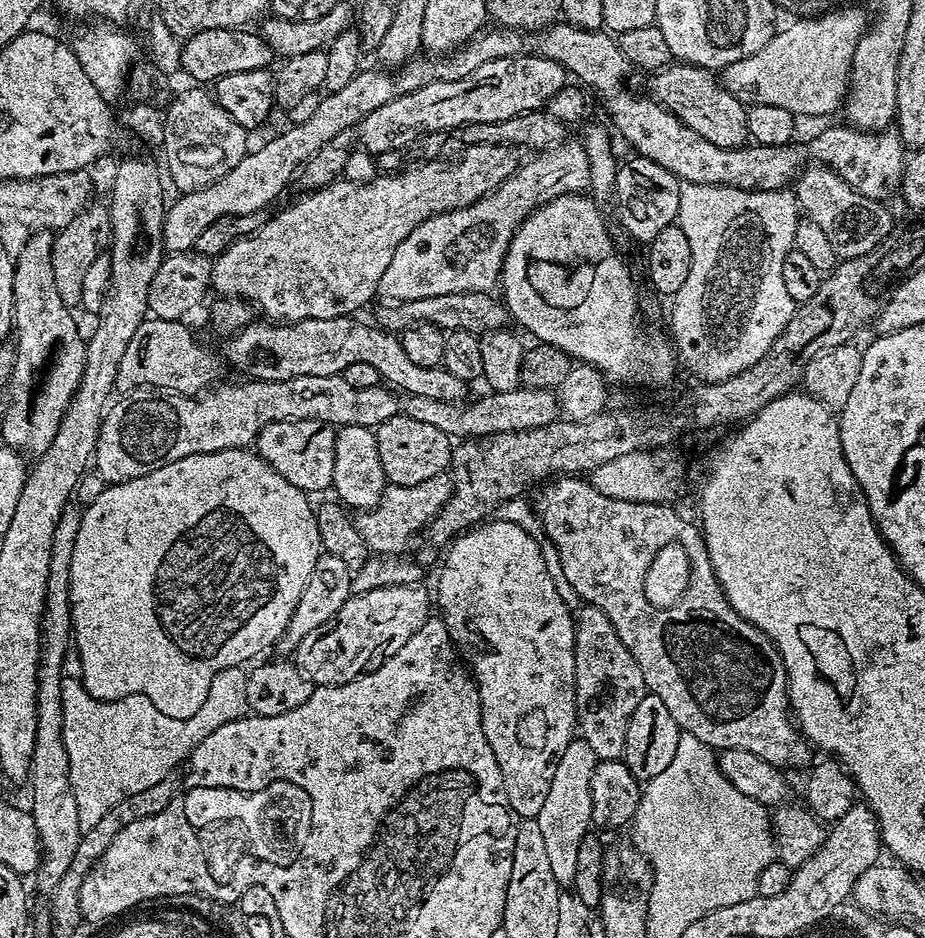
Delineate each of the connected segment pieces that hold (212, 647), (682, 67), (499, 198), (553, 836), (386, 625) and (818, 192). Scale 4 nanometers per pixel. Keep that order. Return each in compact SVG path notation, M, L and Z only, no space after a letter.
M231 448L230 450L218 450L210 454L194 454L182 458L178 462L170 462L166 466L162 466L158 470L154 470L150 474L146 474L142 478L134 478L130 482L122 482L121 484L110 484L102 490L102 494L90 505L83 509L81 518L81 526L78 529L78 536L74 541L74 554L70 563L70 602L72 603L72 631L74 633L74 652L80 655L80 672L84 689L94 698L99 700L121 700L127 696L148 696L150 702L154 702L154 706L162 714L166 714L175 720L185 720L190 718L202 706L202 702L206 702L206 694L210 690L210 682L214 682L214 674L218 674L227 668L239 668L247 665L247 660L255 661L263 648L275 645L282 637L286 626L290 622L290 618L294 614L294 610L298 606L298 602L302 598L302 594L306 590L306 586L310 582L310 576L314 574L314 566L318 562L318 558L322 554L322 545L320 543L320 534L318 532L318 522L316 521L316 508L311 504L309 493L303 492L298 486L290 486L290 482L286 482L286 478L282 478L282 474L278 474L278 470L274 470L262 457L256 455L255 451L248 448Z
M676 62L667 69L666 75L668 93L662 96L662 103L686 126L718 147L743 148L749 143L746 126L748 108L724 88L715 71L697 68L695 64Z
M565 142L558 148L541 151L535 156L538 157L529 164L521 163L513 176L500 184L495 192L484 196L478 202L465 208L431 216L426 218L426 222L414 226L414 230L410 230L410 234L402 238L398 250L394 250L394 258L390 258L390 266L386 266L386 274L382 274L380 279L379 295L389 296L389 301L399 302L414 298L435 298L437 294L491 293L492 287L495 284L497 287L501 279L508 247L520 228L520 223L543 204L548 204L559 196L583 193L589 187L590 166L583 143Z
M581 736L575 737L563 751L562 758L555 767L550 791L544 796L542 810L536 817L543 833L553 875L562 888L572 885L574 873L577 870L580 843L589 833L593 823L595 806L591 790L598 763L597 755L590 744Z
M420 584L382 586L366 594L353 594L330 622L322 622L318 630L310 630L302 638L294 653L294 663L316 686L345 684L360 679L371 669L381 668L430 619L428 611L433 611L434 604L429 589L427 592L424 588Z
M813 163L803 169L795 181L794 195L801 213L822 228L840 260L870 254L870 250L874 250L894 231L893 213L889 209L887 212L881 201L866 198L823 164Z

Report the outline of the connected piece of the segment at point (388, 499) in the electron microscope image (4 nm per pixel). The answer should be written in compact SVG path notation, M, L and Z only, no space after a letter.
M451 475L435 476L434 478L426 478L426 482L418 482L418 486L398 486L397 484L385 487L382 498L378 502L378 506L374 506L371 510L364 510L355 517L356 528L362 534L362 538L366 542L369 553L379 554L382 556L395 556L405 551L404 547L419 534L420 531L427 529L435 520L444 507L447 506L452 497L453 487Z

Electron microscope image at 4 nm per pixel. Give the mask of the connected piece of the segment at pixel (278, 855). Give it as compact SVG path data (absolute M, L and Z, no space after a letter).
M274 780L258 791L246 792L232 787L210 787L197 784L183 793L180 803L183 815L192 828L215 823L216 820L240 821L248 832L249 847L257 860L280 867L291 865L303 854L313 837L313 802L308 790L289 780Z

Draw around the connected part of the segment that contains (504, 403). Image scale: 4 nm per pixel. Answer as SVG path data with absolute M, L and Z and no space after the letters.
M516 388L512 392L488 394L485 400L457 402L455 400L439 400L438 398L422 398L405 395L402 400L403 415L414 418L414 422L427 422L429 426L438 426L449 438L483 438L488 433L498 431L528 431L531 427L544 427L547 423L561 419L560 397L550 388Z

